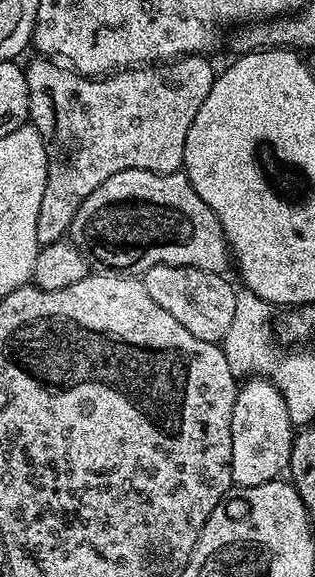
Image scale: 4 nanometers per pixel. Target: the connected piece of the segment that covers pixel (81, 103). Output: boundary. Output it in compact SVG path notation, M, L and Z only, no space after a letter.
M42 55L26 66L27 84L32 90L48 89L51 92L51 105L55 108L55 130L47 141L47 178L45 195L41 195L41 211L37 211L37 239L40 246L64 240L68 236L73 215L77 207L109 179L121 171L153 171L154 173L178 173L185 159L185 139L205 95L213 87L217 69L210 65L203 55L176 57L166 63L151 63L146 67L121 69L98 79L76 73L74 68L64 67Z

